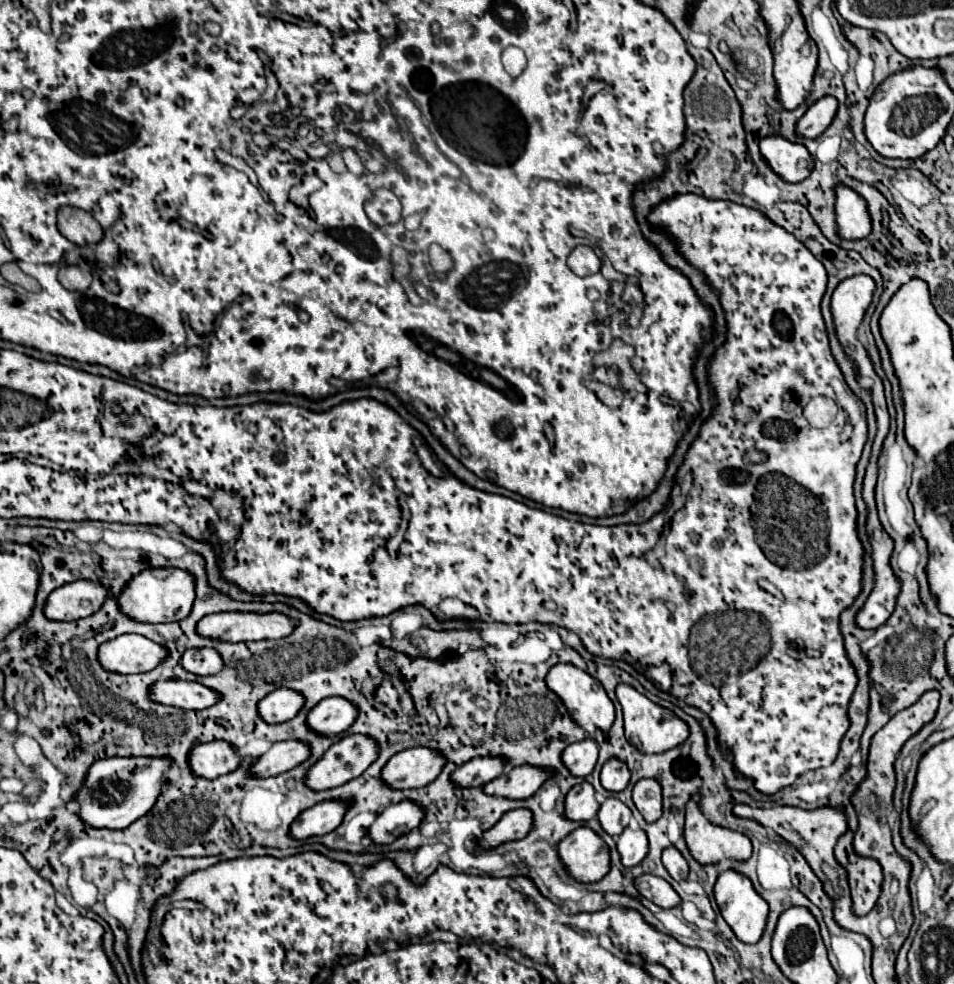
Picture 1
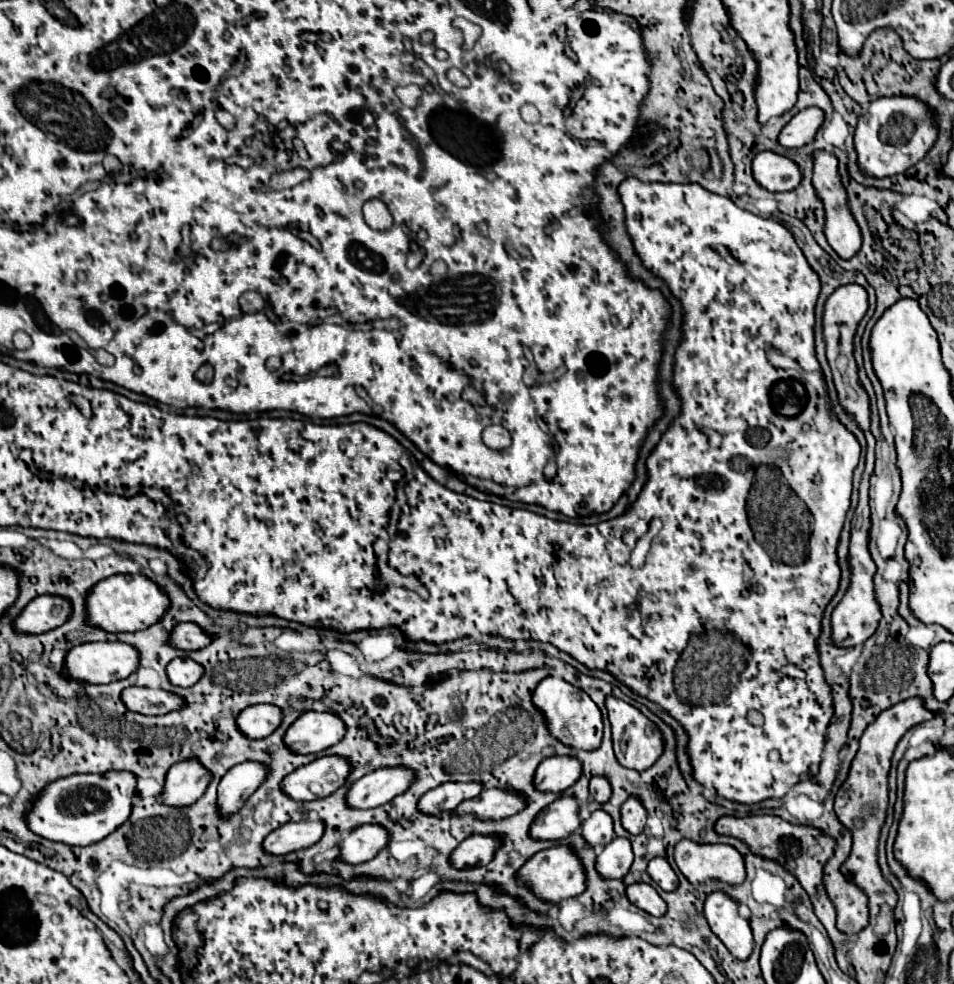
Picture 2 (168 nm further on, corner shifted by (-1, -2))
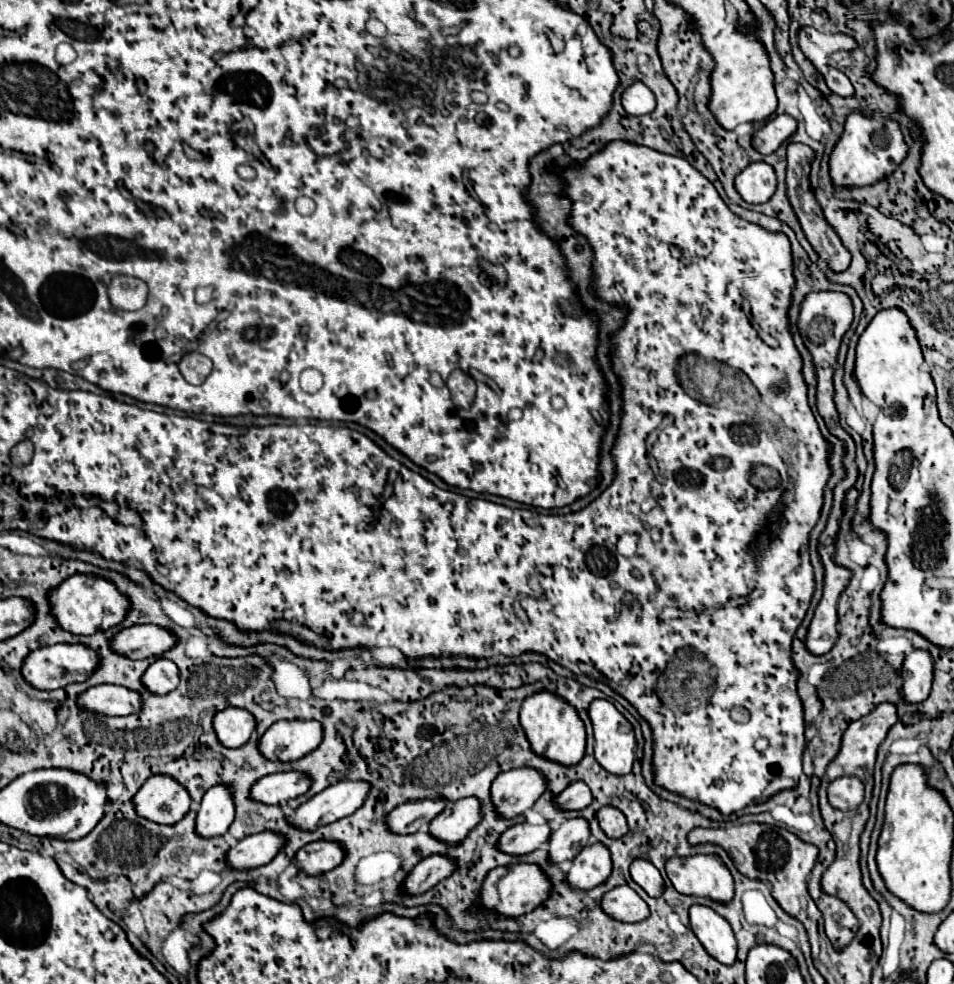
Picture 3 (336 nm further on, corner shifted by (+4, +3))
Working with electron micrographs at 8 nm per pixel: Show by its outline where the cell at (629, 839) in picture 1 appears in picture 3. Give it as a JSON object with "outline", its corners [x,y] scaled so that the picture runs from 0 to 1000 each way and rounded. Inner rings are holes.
{"outline":[[[624,856],[619,860],[613,860],[601,872],[601,880],[594,886],[592,896],[601,904],[619,904],[638,892],[640,880],[643,878],[638,864],[632,858]]]}

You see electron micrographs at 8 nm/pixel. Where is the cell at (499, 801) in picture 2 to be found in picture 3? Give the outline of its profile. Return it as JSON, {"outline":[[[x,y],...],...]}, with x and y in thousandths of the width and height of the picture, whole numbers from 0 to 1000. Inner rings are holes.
{"outline":[[[485,811],[475,817],[469,817],[466,823],[450,835],[450,848],[464,858],[479,860],[487,850],[502,837],[502,813]]]}

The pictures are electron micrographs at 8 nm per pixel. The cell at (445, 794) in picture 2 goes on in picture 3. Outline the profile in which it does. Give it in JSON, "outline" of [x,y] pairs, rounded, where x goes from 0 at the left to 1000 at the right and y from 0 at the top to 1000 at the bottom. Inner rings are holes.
{"outline":[[[443,813],[443,815],[427,815],[416,819],[404,835],[408,837],[408,846],[416,846],[418,850],[433,848],[448,839],[458,827],[464,825],[469,819],[466,813]]]}

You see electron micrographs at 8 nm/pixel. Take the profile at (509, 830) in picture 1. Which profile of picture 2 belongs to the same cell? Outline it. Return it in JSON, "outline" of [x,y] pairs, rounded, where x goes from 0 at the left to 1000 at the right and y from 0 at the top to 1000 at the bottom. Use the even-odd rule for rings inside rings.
{"outline":[[[493,849],[491,853],[486,853],[476,867],[472,869],[472,875],[476,881],[484,883],[484,881],[501,881],[501,879],[509,879],[516,875],[518,867],[524,863],[526,859],[526,851],[524,849]]]}

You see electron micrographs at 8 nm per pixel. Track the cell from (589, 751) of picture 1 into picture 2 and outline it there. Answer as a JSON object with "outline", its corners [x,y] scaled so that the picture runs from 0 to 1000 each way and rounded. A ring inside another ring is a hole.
{"outline":[[[581,767],[566,775],[562,784],[562,800],[566,804],[589,806],[610,790],[610,773],[597,767]]]}

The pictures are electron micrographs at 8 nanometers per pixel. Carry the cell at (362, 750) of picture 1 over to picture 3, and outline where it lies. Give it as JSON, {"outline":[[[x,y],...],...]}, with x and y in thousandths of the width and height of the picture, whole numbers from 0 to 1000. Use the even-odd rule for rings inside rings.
{"outline":[[[316,785],[282,787],[269,793],[269,797],[265,797],[265,801],[261,803],[261,811],[284,819],[320,807],[324,799],[326,799],[326,793]]]}

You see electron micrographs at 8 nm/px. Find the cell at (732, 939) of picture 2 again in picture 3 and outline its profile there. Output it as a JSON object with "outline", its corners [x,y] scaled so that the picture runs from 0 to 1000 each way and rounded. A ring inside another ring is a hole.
{"outline":[[[733,919],[724,921],[722,941],[745,974],[749,974],[760,982],[766,982],[773,976],[773,957],[768,945],[764,937],[754,929],[749,929],[745,923]]]}

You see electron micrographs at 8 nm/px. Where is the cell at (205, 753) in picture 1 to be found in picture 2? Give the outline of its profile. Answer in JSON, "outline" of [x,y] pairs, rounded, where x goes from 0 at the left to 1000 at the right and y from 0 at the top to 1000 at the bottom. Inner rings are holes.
{"outline":[[[199,769],[199,773],[189,773],[178,779],[168,812],[180,820],[195,820],[210,812],[218,798],[220,782],[216,782],[205,769]]]}

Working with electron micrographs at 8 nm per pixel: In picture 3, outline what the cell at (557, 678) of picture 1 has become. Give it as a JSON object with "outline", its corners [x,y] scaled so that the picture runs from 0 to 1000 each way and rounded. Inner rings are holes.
{"outline":[[[565,703],[565,705],[555,707],[546,717],[544,734],[550,742],[550,750],[555,752],[555,758],[565,768],[580,772],[584,776],[592,776],[592,778],[601,778],[611,770],[611,766],[613,766],[613,738],[607,732],[603,720],[599,720],[584,705]]]}

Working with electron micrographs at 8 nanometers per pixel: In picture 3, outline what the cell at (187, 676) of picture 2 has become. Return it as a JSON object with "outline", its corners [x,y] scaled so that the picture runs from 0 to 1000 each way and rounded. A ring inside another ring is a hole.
{"outline":[[[167,669],[165,673],[160,673],[152,685],[148,687],[148,695],[160,703],[160,705],[177,705],[179,701],[186,699],[188,695],[188,683],[186,683],[186,677],[179,673],[179,671],[173,671],[173,669]]]}

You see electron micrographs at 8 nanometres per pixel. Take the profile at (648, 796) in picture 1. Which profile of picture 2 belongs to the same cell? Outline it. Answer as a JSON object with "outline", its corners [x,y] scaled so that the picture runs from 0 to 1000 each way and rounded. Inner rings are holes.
{"outline":[[[658,810],[656,816],[652,818],[652,838],[654,838],[654,842],[658,842],[662,849],[669,849],[669,847],[675,845],[677,832],[679,832],[679,824],[673,818],[673,814],[669,814],[669,810]]]}

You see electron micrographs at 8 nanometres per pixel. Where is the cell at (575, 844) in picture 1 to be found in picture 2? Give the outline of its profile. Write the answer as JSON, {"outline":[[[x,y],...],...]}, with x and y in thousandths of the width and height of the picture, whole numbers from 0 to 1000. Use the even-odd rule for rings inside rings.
{"outline":[[[581,859],[577,863],[570,863],[562,867],[558,873],[551,875],[551,879],[543,885],[545,893],[566,912],[579,918],[585,918],[595,912],[604,912],[614,905],[614,883],[610,873],[602,867],[597,859]]]}

